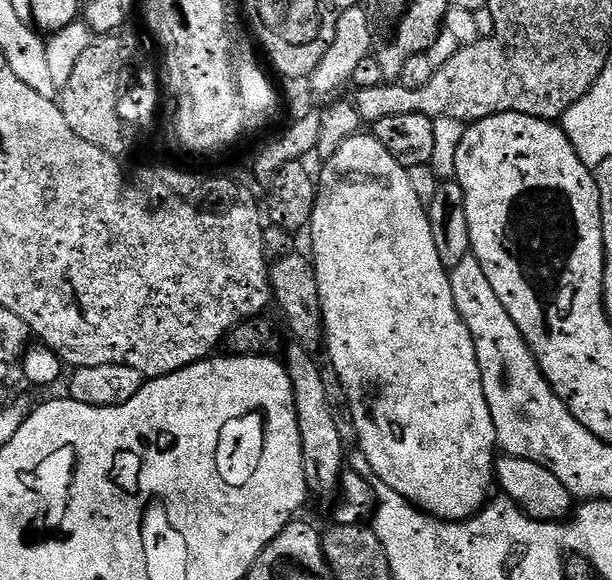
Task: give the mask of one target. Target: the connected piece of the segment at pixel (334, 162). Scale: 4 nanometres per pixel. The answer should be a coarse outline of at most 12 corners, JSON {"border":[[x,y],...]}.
{"border":[[321,165],[324,348],[374,476],[437,520],[496,488],[472,334],[409,174]]}

